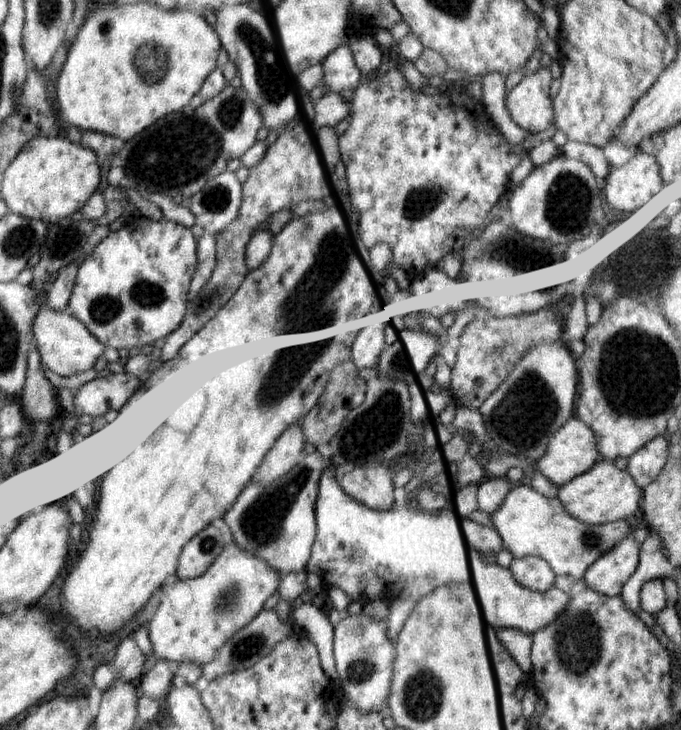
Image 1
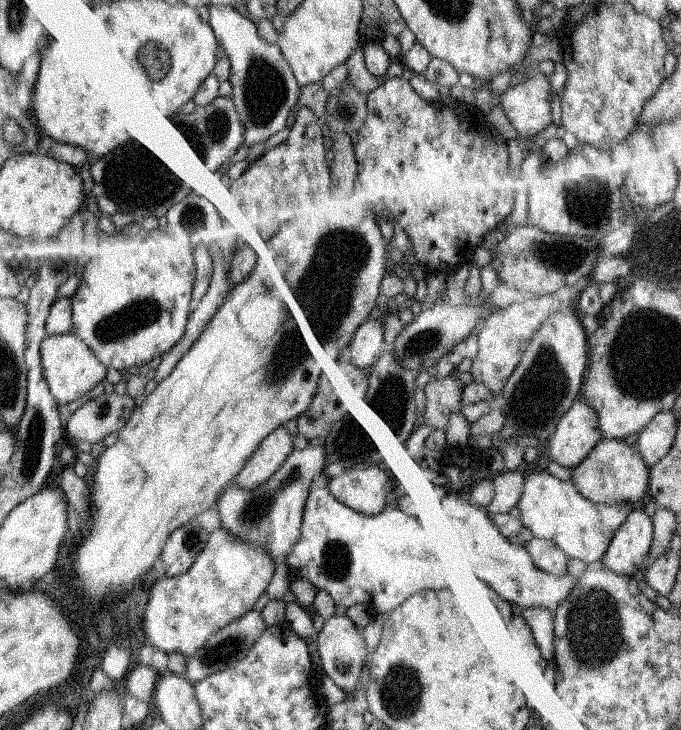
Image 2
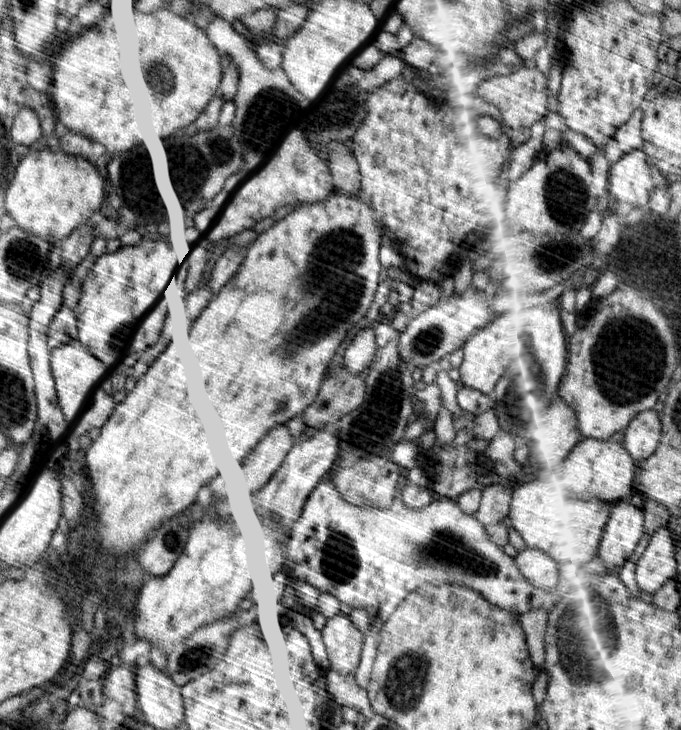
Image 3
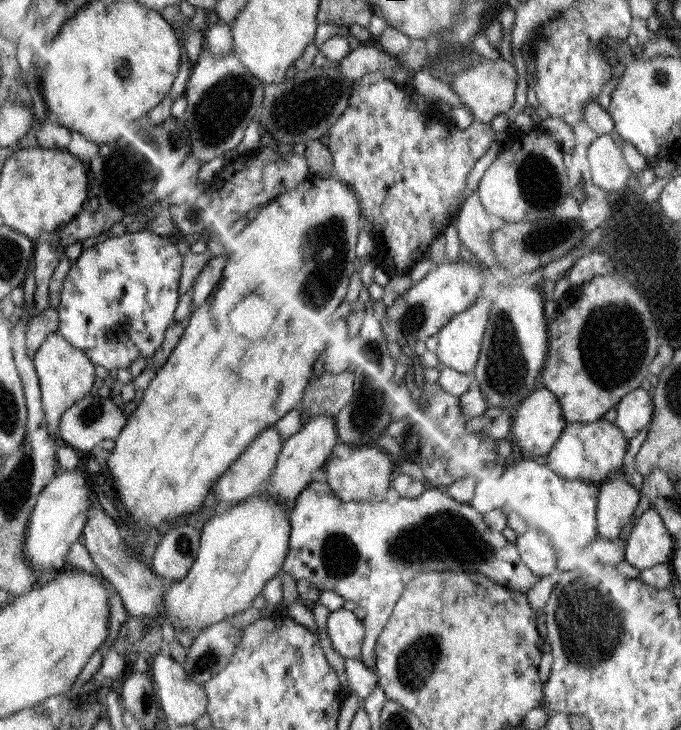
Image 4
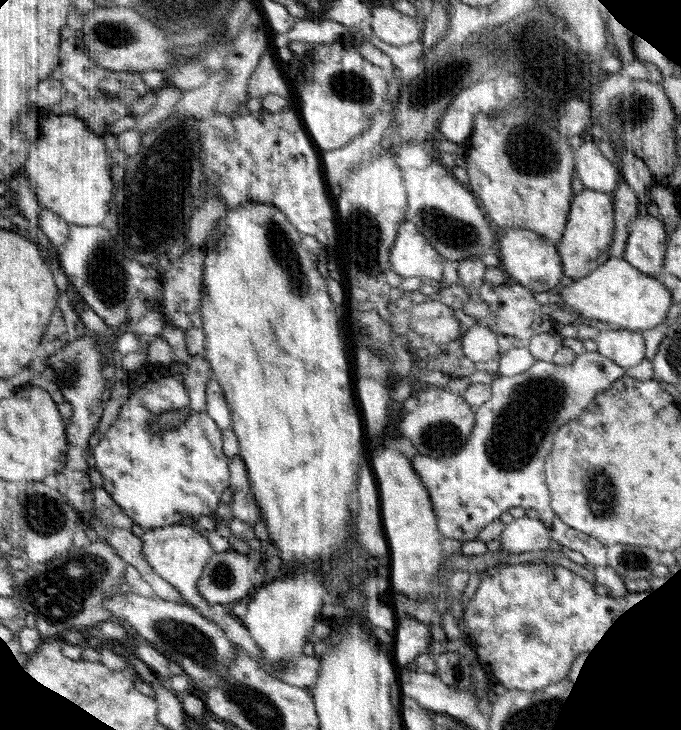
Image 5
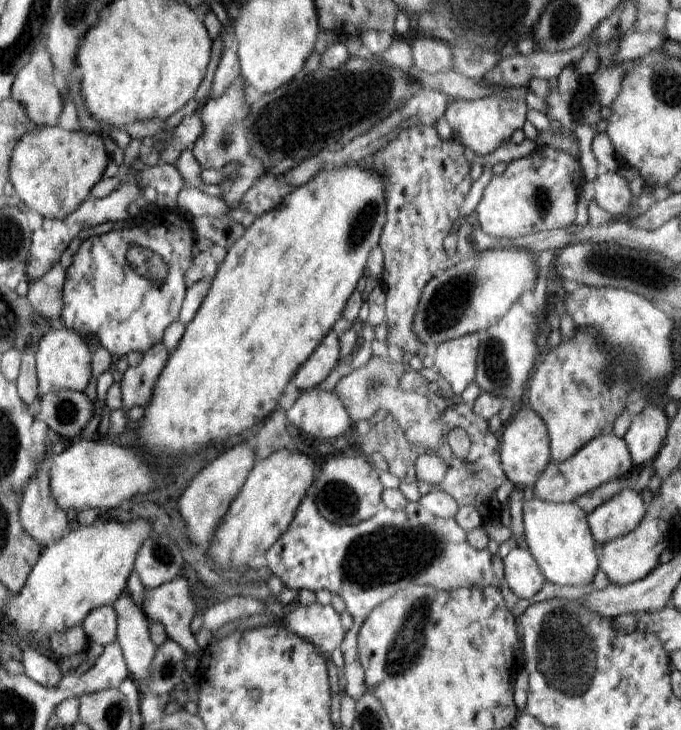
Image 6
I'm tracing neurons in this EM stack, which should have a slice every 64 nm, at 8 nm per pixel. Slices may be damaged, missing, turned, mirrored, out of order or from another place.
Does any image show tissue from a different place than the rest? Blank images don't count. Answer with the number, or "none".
none

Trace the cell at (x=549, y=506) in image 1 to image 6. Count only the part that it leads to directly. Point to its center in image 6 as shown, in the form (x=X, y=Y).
(x=560, y=537)

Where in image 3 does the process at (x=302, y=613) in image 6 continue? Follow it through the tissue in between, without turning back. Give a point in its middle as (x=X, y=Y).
(x=343, y=643)

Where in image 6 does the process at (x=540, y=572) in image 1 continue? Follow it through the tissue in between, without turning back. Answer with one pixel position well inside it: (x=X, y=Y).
(x=522, y=573)

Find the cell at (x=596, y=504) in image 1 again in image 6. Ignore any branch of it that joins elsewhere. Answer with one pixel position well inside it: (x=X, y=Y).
(x=606, y=458)

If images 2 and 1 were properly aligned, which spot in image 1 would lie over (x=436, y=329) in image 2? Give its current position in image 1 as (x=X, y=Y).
(x=412, y=342)

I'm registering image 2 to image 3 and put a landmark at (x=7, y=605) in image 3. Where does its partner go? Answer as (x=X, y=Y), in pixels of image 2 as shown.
(x=22, y=609)

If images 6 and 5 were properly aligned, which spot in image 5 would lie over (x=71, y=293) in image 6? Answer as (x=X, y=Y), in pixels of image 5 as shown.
(x=127, y=502)

